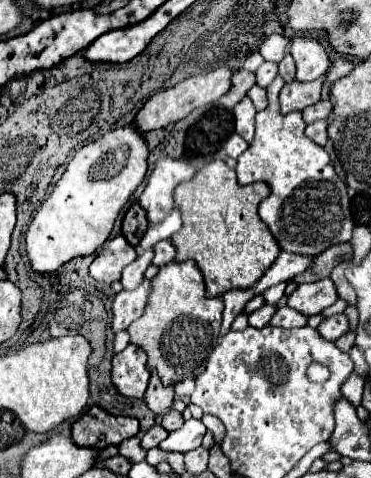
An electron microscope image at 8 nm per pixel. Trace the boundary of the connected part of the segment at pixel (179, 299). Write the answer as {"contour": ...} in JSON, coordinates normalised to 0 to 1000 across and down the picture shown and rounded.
{"contour":[[[464,546],[431,559],[410,584],[410,621],[388,663],[345,684],[350,718],[383,726],[399,743],[399,768],[431,780],[442,805],[528,789],[550,776],[555,751],[577,730],[598,676],[598,626],[555,621],[550,575],[523,546]]]}

